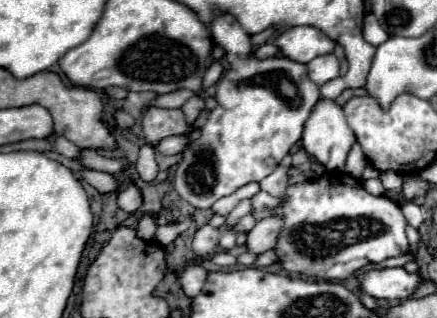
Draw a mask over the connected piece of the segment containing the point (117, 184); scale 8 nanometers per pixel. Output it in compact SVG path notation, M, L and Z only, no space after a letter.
M81 171L81 177L93 185L99 193L117 193L121 189L121 181L117 177L113 177L111 173L103 173L103 171Z

